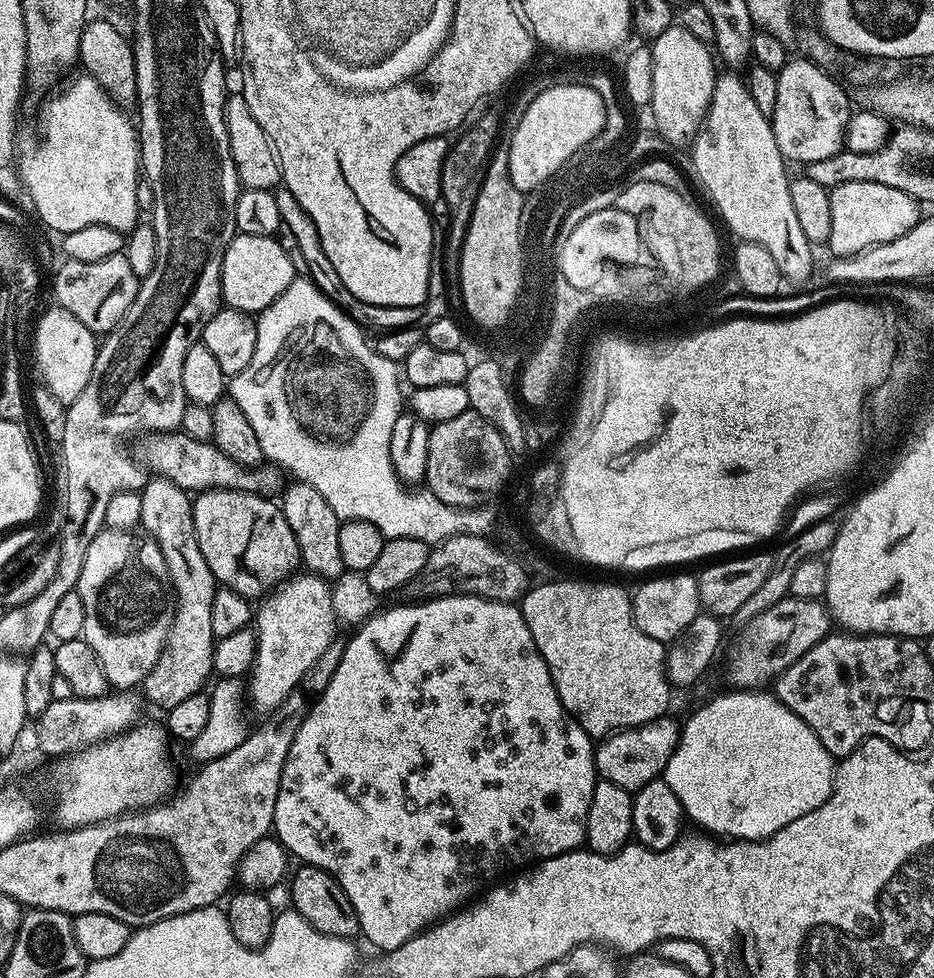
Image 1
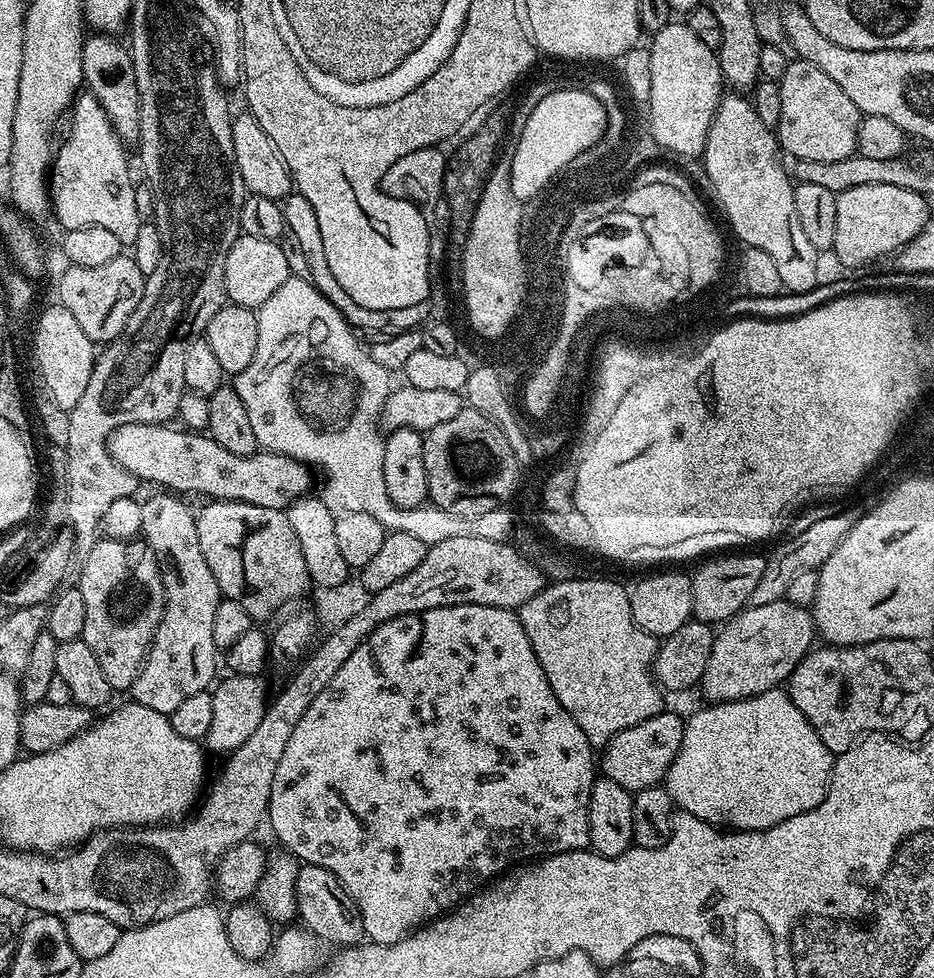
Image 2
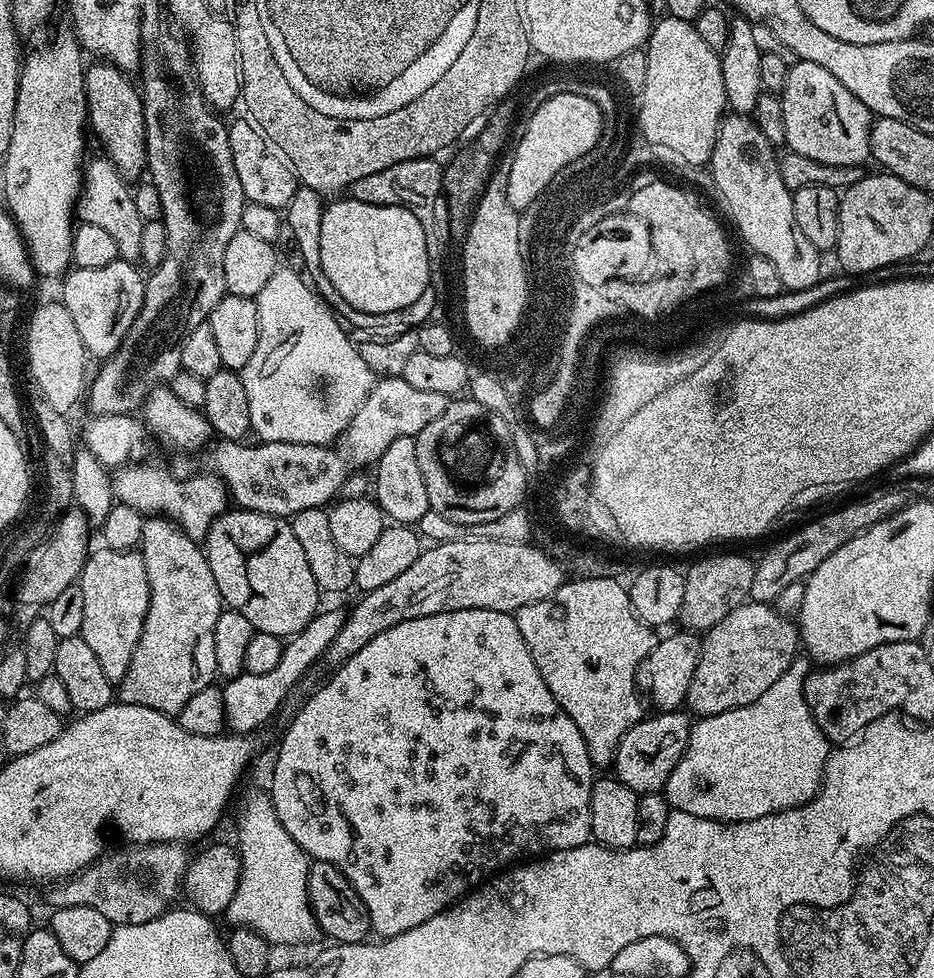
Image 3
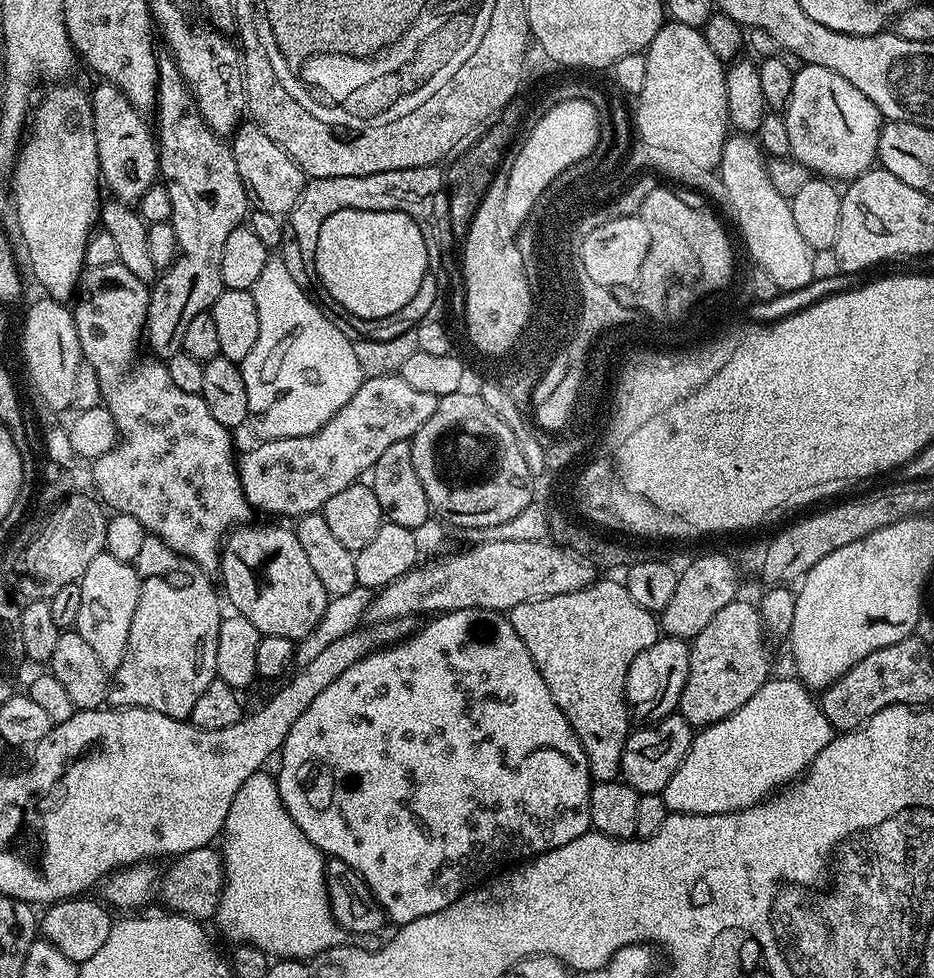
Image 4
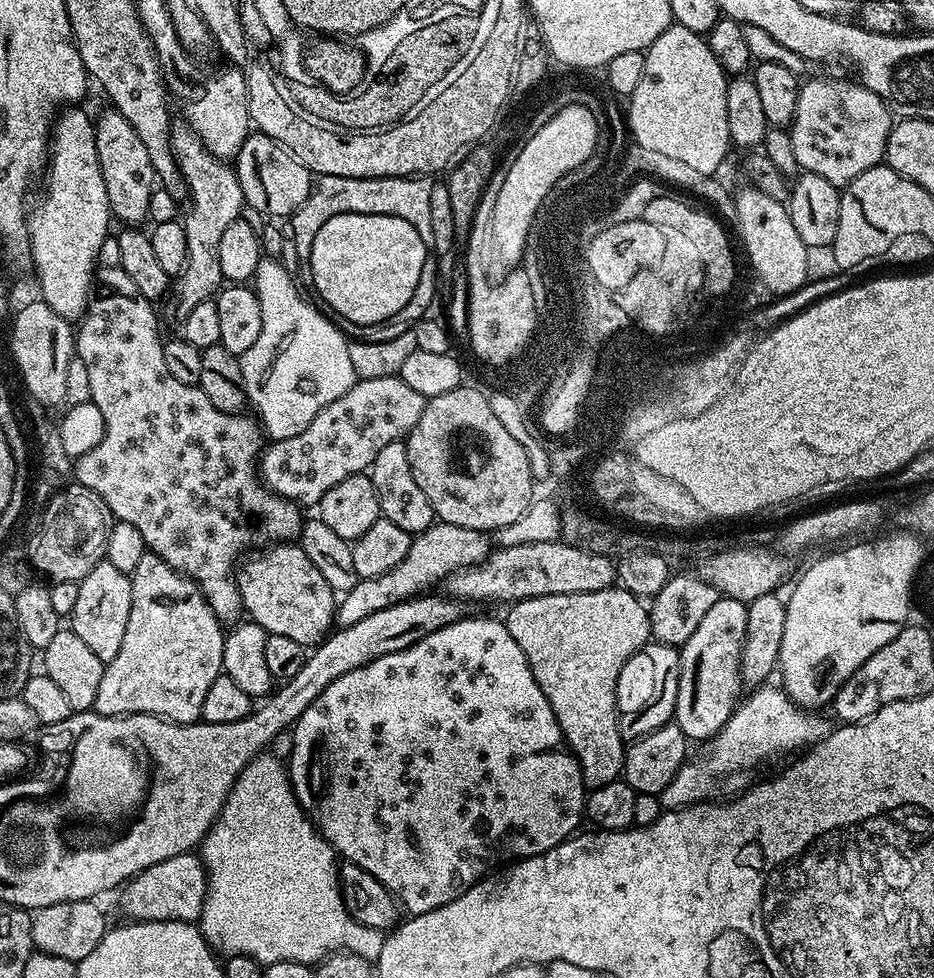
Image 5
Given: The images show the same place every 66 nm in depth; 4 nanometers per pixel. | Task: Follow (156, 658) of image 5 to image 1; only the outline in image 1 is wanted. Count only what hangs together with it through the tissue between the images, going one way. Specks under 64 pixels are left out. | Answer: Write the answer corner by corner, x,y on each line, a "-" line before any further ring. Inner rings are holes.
156,474
153,477
139,491
142,498
139,527
145,528
143,531
156,541
158,550
162,550
162,558
166,558
167,579
174,593
176,613
170,626
168,645
154,670
150,670
150,674
144,679
142,691
161,710
167,710
201,691
208,676
213,675
214,637
210,630
210,602
214,602
218,585
214,574
210,574
210,566
206,566
206,558
202,558
202,550
198,550
192,517
193,497
168,480
167,476

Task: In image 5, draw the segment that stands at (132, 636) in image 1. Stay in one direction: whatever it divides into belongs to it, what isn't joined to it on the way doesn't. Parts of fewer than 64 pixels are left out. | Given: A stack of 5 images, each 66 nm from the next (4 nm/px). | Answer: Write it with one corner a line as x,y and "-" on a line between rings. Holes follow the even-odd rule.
101,562
98,566
94,566
94,570
90,570
90,574
86,574
84,580
78,583
78,598
74,602
74,610
70,617
70,623
72,623
70,631
78,634
78,638
82,638
82,642
86,642
86,646
90,646
90,650
94,650
94,654
98,654
100,660
110,661
114,658
114,654
118,654
118,646
122,646
122,638
126,634
126,622
130,622
131,601
131,575
116,569
115,566
110,566
107,562

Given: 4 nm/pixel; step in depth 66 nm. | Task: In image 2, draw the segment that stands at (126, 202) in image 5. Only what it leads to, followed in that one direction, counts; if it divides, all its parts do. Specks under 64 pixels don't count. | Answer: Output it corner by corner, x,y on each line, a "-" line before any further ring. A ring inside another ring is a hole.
92,34
84,41
82,50
82,74
87,91
98,98
102,110
110,118
114,130
125,142
140,139
140,103
138,102
138,82
134,78
132,53
108,34

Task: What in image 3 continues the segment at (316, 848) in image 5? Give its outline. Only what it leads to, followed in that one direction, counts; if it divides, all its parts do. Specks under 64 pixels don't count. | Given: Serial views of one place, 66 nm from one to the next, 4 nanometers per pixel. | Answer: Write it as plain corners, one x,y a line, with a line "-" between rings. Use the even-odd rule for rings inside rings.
267,791
256,792
244,804
240,812
240,821
236,828
240,831
240,881
238,890
230,902
226,913
227,919
233,920
232,924
241,928
252,928
265,937
269,944
304,944
318,936
316,919
308,901
308,865
310,857
286,834
282,822
278,822
278,814
272,805
271,795

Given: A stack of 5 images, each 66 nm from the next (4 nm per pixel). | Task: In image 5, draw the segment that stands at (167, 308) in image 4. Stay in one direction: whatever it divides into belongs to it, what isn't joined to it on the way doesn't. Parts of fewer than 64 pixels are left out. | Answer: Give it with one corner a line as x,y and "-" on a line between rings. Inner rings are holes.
186,122
173,123
172,148
188,187
188,213
185,216
183,213
182,216
188,257
186,266
174,280
177,313
183,314
194,310
198,302
215,297
221,287
224,275
222,266
218,266
218,246
222,242
222,234
230,227
230,222
241,219
243,212
240,211
245,211
246,205
235,167
219,160

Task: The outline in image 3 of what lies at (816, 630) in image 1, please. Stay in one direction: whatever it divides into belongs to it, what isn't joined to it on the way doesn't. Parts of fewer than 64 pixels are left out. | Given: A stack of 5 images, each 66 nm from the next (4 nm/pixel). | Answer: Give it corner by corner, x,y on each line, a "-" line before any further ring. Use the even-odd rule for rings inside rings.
745,602
738,605
722,622
703,633
700,642
700,657
694,670
694,678
690,678
686,708
693,717
703,718
722,714
726,710
734,710
738,706
750,706
754,698
759,698
768,687
774,686
778,678
792,665
801,651
802,641
797,628
789,617
776,611
771,603

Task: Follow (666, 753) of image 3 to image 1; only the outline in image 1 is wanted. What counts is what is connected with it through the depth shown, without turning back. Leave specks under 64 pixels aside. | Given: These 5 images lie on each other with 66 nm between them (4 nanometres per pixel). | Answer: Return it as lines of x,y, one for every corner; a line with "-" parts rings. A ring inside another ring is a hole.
668,719
651,720
649,724
624,728
620,732
613,732
611,736
603,737
594,748
597,777
606,782
614,782
614,786
622,786
633,794
646,786
646,782
661,779
666,762
670,762
680,741
681,725

